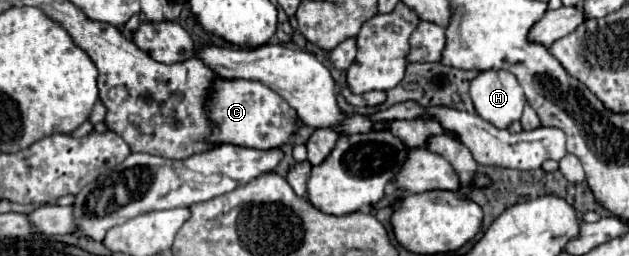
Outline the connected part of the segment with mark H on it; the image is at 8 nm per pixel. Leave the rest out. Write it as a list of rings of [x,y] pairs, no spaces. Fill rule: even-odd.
[[[506,70],[480,72],[470,82],[470,94],[478,116],[496,128],[508,128],[510,122],[520,120],[526,104],[522,86],[516,76]]]

